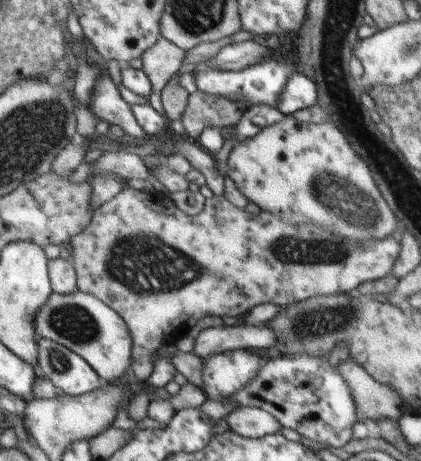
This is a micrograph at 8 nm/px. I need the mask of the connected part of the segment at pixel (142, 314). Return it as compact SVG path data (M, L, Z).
M125 185L123 189L108 203L98 208L91 220L91 224L86 227L78 235L73 236L69 243L72 246L74 253L74 268L77 272L77 288L78 291L90 293L104 303L108 304L110 308L116 310L126 320L134 337L134 362L131 367L131 374L135 380L144 383L152 374L153 361L160 346L164 344L175 344L176 340L187 334L188 330L192 328L204 316L242 316L249 312L254 306L258 304L276 304L285 308L291 303L305 301L307 298L320 295L337 295L338 293L353 293L358 290L362 283L368 281L377 281L384 278L388 273L392 273L394 263L399 252L399 238L400 231L396 232L390 237L379 241L355 241L350 240L328 231L321 229L316 225L303 225L288 223L274 215L260 211L248 212L248 210L240 209L234 204L230 203L223 195L214 195L211 198L205 199L205 205L200 214L196 216L188 216L184 214L171 200L170 196L158 195L155 192L139 191Z

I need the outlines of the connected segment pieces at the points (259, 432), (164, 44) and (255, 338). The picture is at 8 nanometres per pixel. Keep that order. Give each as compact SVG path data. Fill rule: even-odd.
M236 407L224 418L229 430L249 439L279 433L281 424L264 409Z
M160 36L150 48L141 54L140 60L143 62L144 74L150 79L152 94L150 94L149 105L164 118L164 126L168 130L171 121L164 112L161 91L182 68L185 62L185 50Z
M266 323L258 326L235 325L209 328L200 332L194 341L192 354L206 360L211 356L234 349L275 348L278 342L275 332Z

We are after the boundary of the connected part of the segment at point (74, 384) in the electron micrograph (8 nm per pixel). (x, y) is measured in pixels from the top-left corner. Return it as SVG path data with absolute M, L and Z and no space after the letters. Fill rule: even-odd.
M39 338L42 372L66 395L86 395L102 385L99 374L72 349L47 338Z

